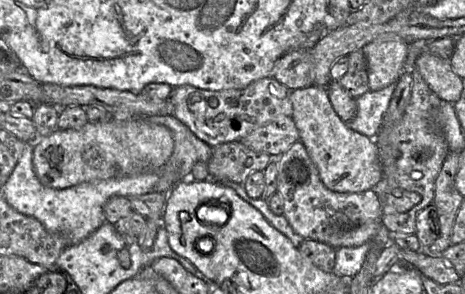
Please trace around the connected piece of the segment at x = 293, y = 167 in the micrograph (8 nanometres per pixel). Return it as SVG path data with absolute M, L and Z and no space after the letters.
M300 141L286 152L274 158L277 169L277 192L284 203L283 215L305 240L313 239L329 244L332 235L361 224L381 220L382 206L373 189L359 193L338 193L328 189L320 179L318 169L307 149Z

